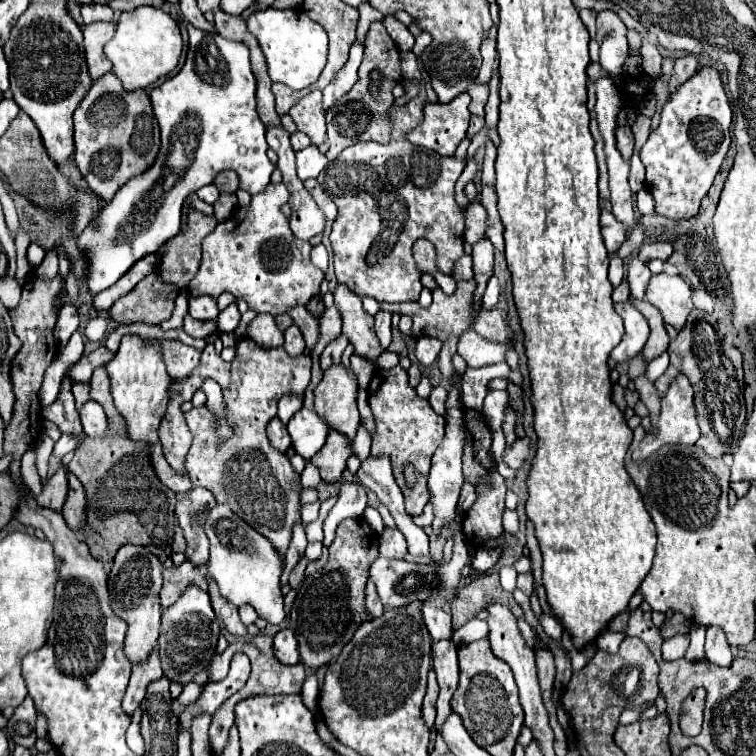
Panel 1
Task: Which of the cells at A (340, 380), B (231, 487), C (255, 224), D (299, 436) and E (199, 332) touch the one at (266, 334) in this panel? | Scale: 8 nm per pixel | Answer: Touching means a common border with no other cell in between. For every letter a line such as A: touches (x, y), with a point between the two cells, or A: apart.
A: apart
B: touches (260, 345)
C: touches (266, 313)
D: apart
E: apart

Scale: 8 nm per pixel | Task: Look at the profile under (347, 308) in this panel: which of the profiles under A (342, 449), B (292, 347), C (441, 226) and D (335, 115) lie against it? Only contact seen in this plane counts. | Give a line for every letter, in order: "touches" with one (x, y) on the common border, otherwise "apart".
A: apart
B: apart
C: touches (349, 289)
D: apart

